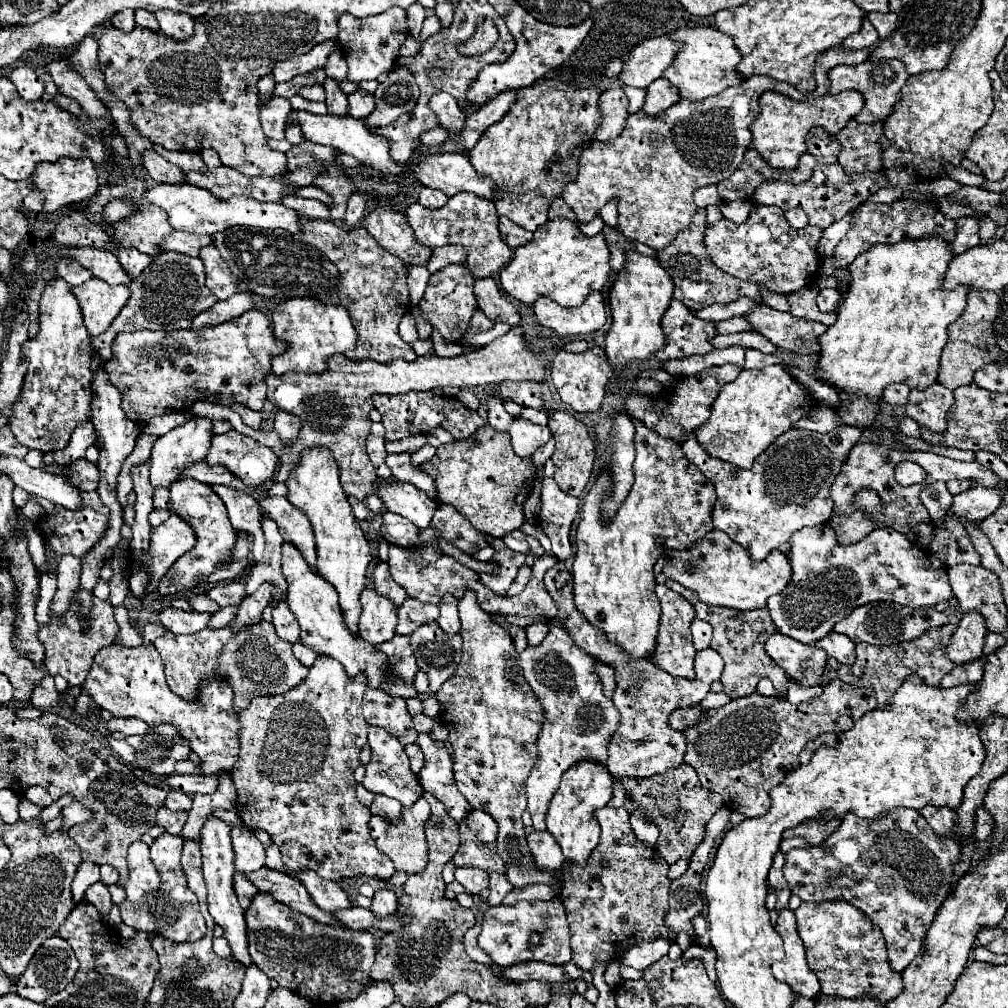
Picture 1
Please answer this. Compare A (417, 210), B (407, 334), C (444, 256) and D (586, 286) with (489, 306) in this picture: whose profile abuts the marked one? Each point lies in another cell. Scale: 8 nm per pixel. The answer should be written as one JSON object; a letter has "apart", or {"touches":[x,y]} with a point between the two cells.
{"A":{"touches":[483,276]},"B":"apart","C":"apart","D":{"touches":[509,297]}}

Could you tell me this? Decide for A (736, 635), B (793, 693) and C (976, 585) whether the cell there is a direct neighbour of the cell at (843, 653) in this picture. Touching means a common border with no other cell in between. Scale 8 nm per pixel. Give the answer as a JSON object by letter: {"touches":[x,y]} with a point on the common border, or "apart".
{"A":"apart","B":"apart","C":"apart"}

